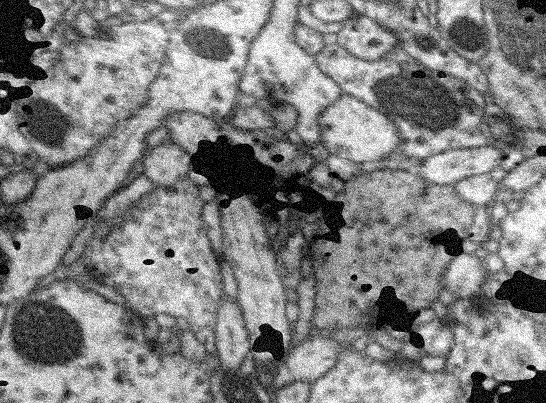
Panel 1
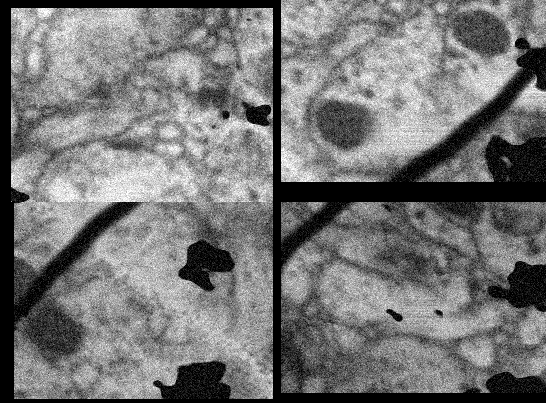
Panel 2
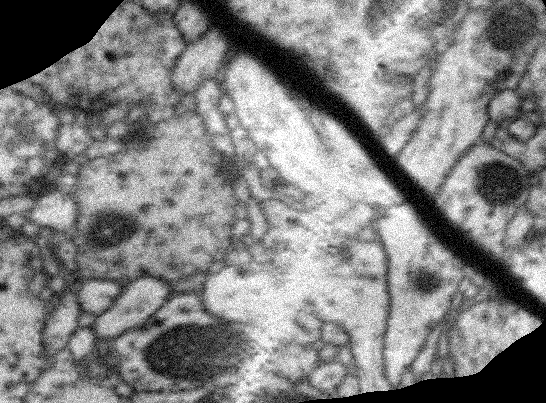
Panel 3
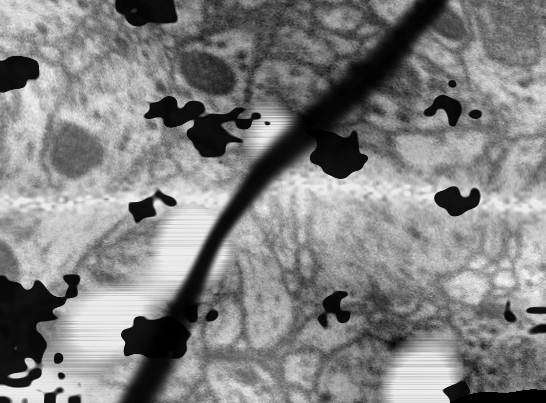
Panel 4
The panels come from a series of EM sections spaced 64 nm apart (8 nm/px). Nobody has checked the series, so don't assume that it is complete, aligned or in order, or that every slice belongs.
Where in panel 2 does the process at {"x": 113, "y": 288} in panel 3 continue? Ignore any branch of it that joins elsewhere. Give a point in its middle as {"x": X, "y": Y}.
{"x": 481, "y": 352}

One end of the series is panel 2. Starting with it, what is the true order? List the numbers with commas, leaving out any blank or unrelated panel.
2, 4, 1, 3

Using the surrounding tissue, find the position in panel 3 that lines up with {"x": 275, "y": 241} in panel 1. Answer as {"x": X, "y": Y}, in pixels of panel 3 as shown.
{"x": 264, "y": 159}

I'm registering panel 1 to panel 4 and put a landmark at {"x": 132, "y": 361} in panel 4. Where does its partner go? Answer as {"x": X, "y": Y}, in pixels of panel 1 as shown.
{"x": 91, "y": 340}

